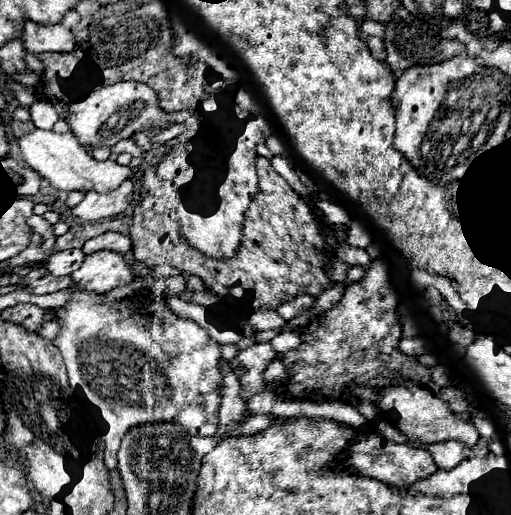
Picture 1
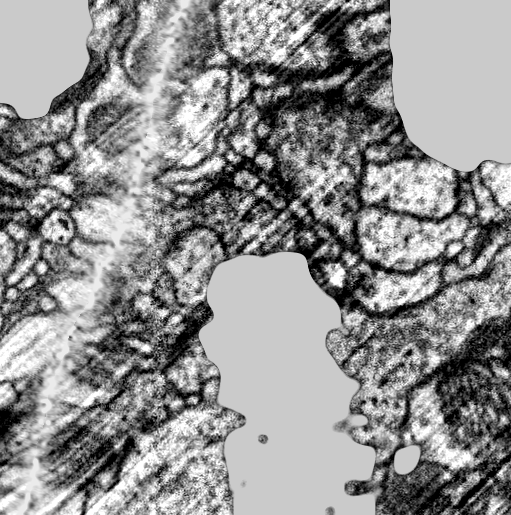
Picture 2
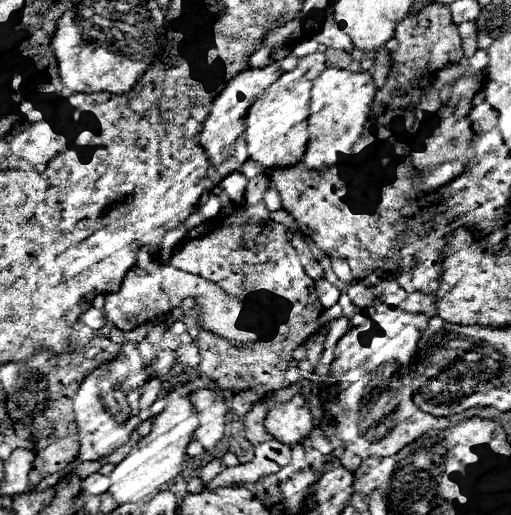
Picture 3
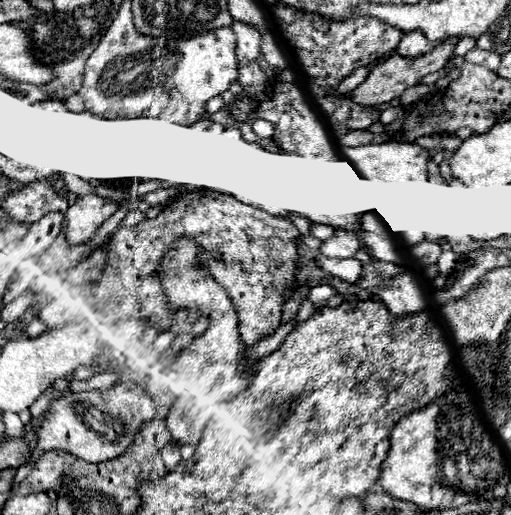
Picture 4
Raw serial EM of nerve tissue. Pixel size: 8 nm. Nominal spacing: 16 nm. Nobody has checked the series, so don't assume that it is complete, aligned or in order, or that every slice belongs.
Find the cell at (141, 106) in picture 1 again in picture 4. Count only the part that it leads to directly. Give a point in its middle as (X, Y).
(90, 428)

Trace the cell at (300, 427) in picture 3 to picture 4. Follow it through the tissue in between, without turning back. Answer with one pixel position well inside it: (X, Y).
(86, 218)

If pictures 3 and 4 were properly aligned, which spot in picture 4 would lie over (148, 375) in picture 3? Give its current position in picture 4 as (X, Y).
(121, 384)

